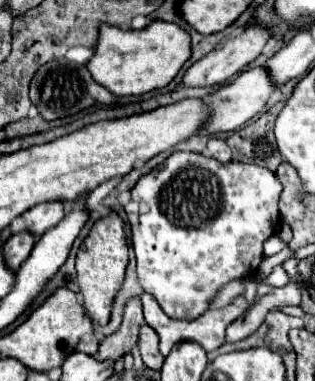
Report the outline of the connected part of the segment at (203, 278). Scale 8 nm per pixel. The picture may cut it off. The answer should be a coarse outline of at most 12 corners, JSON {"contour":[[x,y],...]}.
{"contour":[[173,153],[125,205],[137,277],[197,319],[253,279],[277,175]]}

